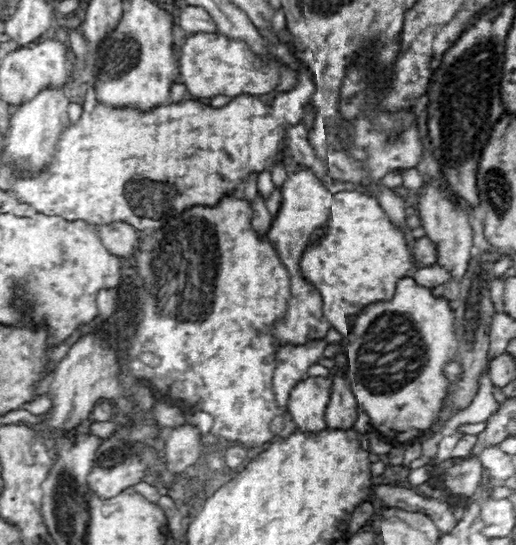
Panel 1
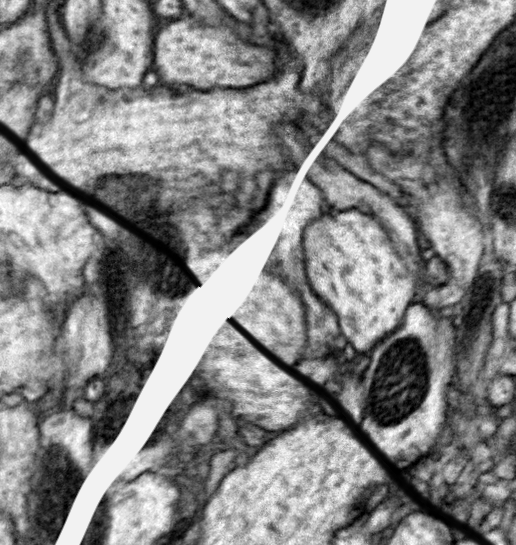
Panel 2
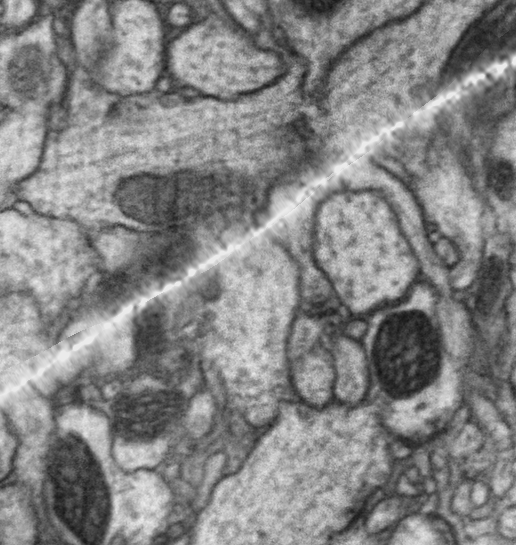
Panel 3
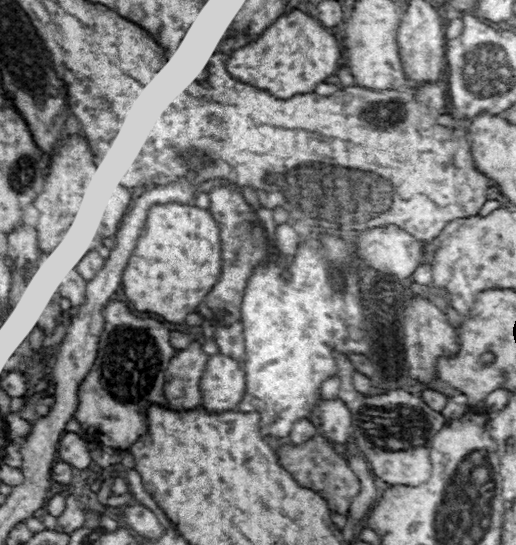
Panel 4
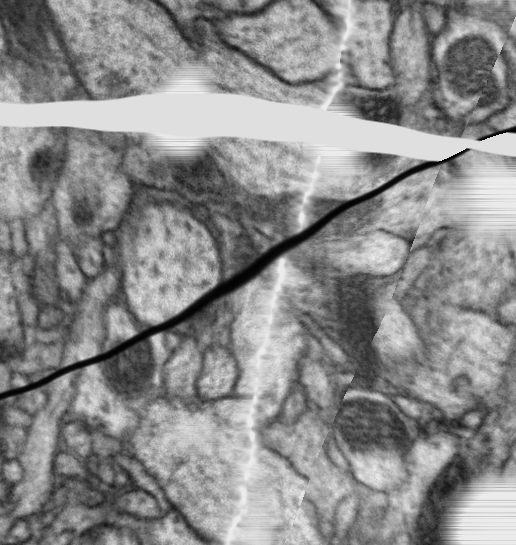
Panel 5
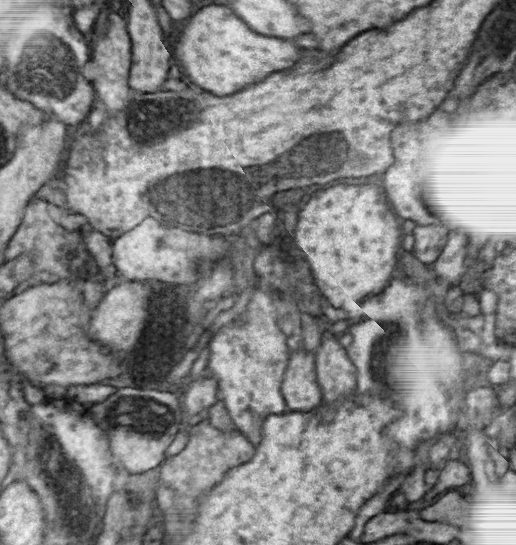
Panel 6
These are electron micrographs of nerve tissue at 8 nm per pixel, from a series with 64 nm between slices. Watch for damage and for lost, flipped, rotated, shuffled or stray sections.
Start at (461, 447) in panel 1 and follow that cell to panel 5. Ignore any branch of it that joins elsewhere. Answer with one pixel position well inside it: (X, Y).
(74, 435)

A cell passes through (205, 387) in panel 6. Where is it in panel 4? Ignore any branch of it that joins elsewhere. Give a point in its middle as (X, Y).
(335, 420)

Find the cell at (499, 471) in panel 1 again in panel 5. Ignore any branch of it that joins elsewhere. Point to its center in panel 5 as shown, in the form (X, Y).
(12, 473)

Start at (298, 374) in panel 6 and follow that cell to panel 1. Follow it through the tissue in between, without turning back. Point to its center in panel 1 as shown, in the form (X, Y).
(307, 402)

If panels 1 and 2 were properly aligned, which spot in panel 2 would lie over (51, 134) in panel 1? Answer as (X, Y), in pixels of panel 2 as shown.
(19, 127)

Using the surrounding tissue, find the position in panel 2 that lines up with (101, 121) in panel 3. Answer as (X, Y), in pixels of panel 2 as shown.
(87, 115)

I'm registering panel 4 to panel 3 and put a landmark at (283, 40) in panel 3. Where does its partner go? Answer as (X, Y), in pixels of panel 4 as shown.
(230, 39)

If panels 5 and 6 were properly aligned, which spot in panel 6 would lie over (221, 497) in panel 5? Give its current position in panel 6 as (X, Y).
(299, 526)

